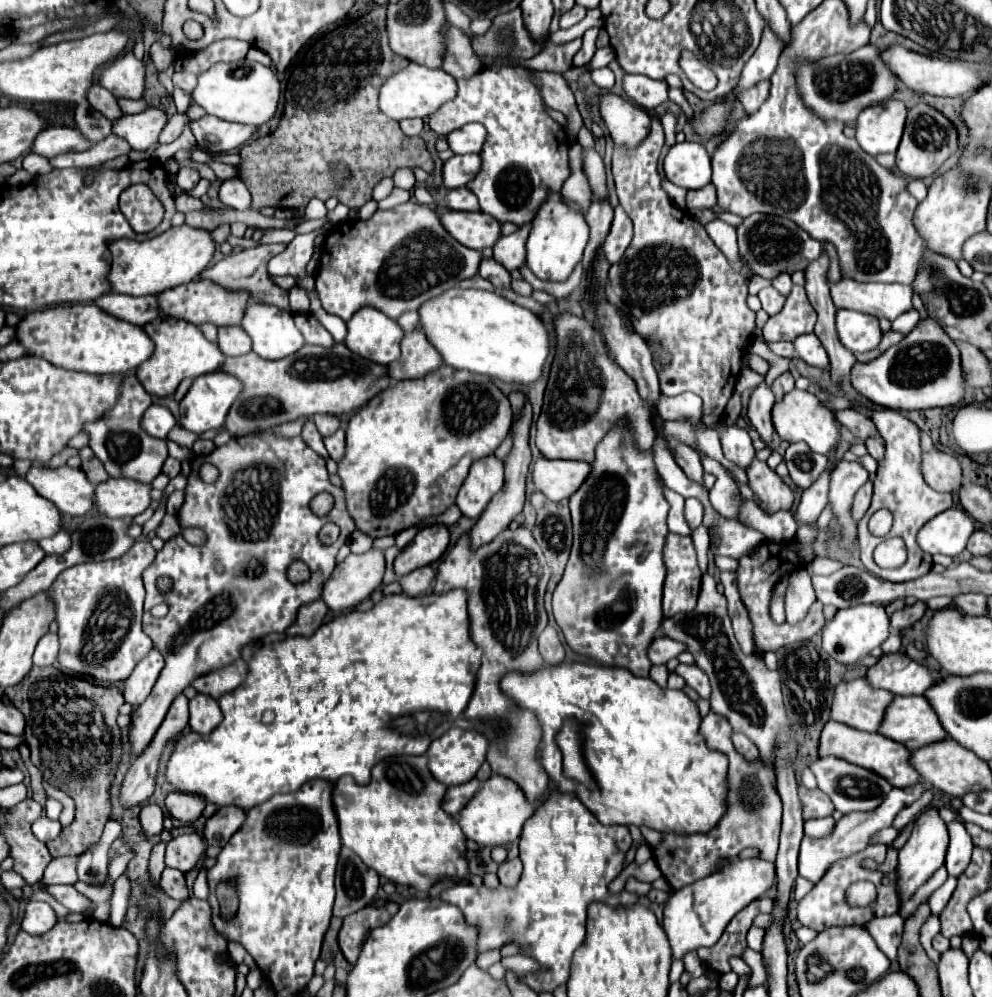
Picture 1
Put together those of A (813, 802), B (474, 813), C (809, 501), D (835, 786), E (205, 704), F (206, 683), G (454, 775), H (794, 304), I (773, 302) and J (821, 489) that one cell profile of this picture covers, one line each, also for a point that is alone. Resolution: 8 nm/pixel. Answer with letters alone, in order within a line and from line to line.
A
B
C J
D
E
F
G
H
I

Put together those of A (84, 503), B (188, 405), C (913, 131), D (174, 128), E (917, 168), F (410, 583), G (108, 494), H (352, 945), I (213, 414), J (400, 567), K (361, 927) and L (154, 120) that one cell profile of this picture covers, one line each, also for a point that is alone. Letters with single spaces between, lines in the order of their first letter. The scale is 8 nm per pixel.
A
B I
C E
D
F
G
H K
J
L

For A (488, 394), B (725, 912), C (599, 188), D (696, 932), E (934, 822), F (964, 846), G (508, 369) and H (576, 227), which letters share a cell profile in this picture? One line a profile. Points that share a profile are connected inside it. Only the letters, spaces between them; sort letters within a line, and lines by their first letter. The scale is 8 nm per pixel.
A
B D
C
E
F
G
H

